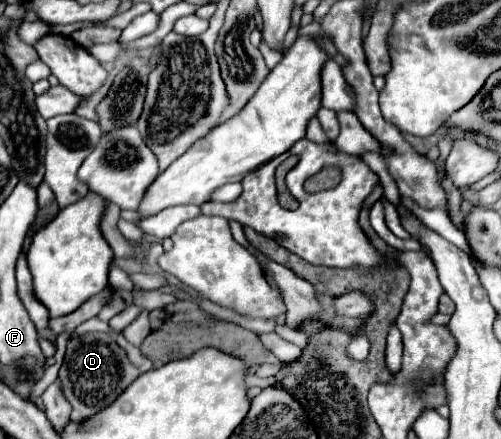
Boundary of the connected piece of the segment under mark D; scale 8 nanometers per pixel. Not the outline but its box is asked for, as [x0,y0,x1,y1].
[59,332,141,422]

